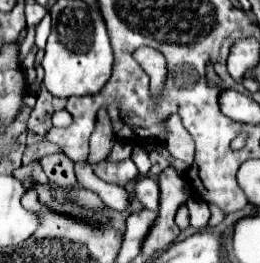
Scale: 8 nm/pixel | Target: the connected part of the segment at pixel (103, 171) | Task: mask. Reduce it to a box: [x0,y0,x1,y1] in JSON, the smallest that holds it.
[93,159,139,185]

